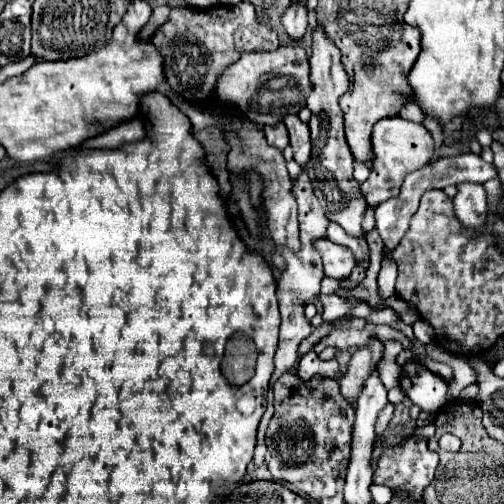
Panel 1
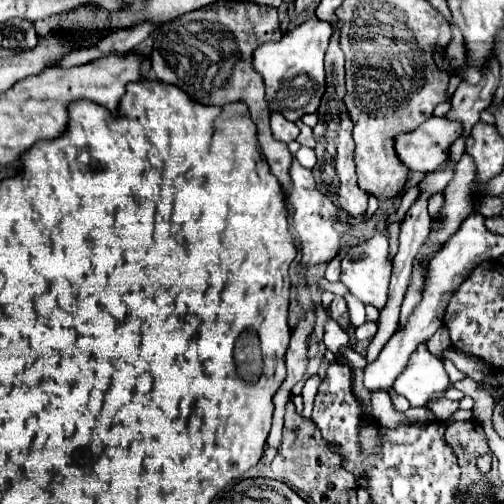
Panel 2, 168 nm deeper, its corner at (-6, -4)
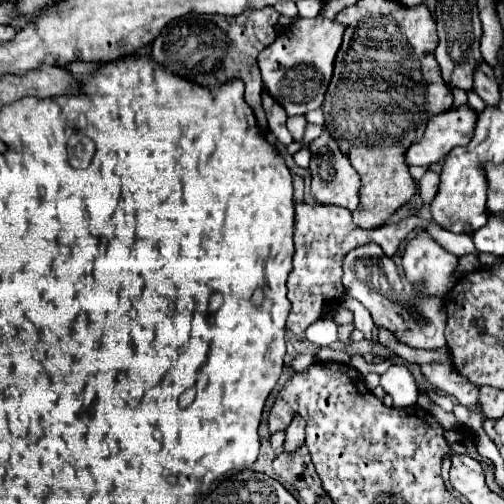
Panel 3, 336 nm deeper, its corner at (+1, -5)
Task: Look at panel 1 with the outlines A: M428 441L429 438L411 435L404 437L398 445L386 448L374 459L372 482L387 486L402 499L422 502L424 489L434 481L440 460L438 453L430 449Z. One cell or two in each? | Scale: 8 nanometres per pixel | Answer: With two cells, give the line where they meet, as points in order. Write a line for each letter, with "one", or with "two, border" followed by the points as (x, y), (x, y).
A: one

